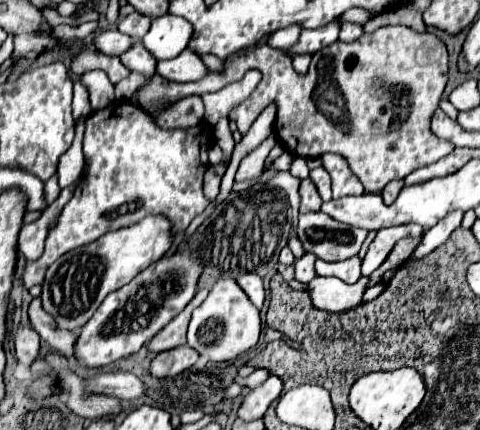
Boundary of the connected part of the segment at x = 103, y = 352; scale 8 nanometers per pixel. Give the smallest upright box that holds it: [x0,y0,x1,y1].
[72,252,202,368]

